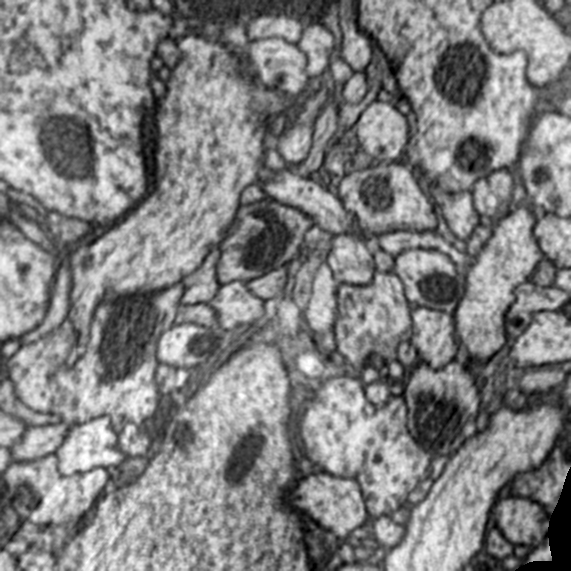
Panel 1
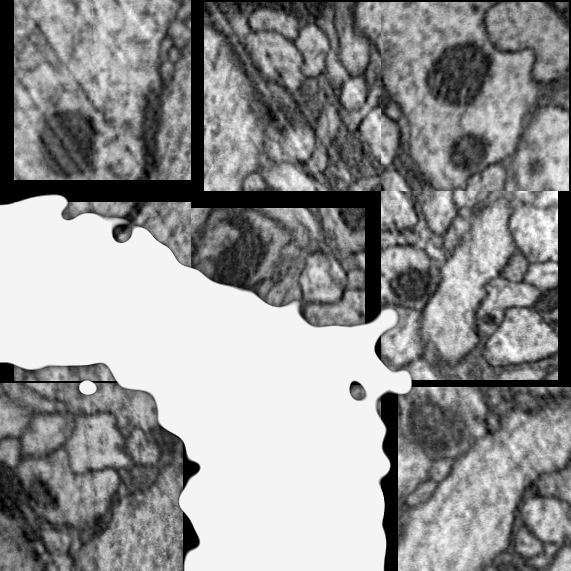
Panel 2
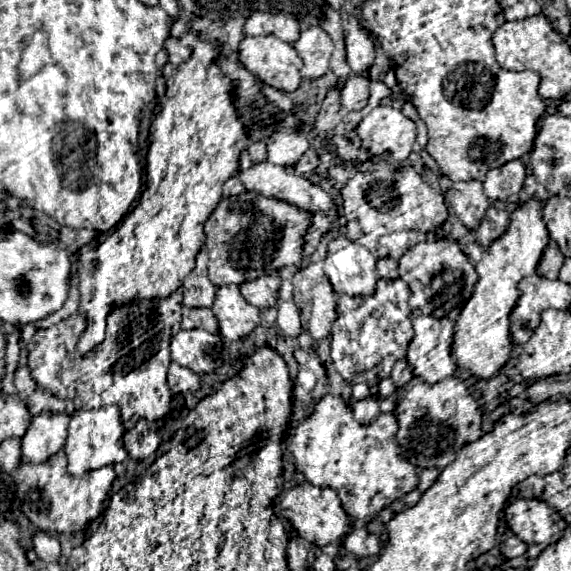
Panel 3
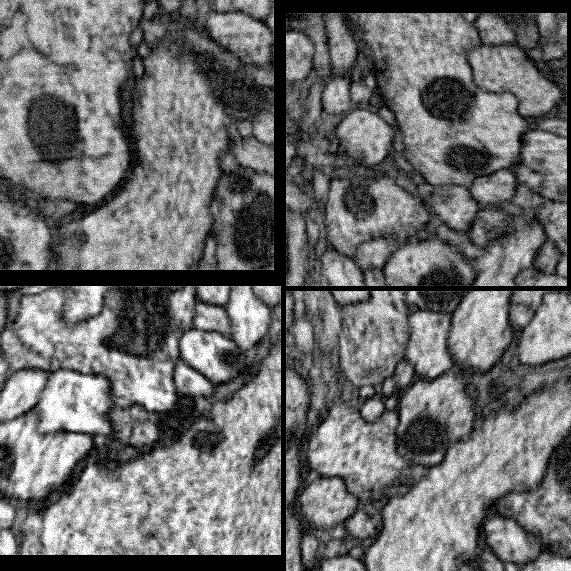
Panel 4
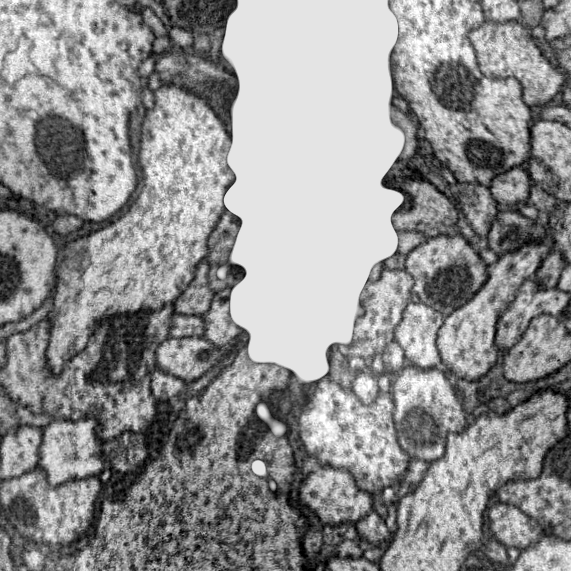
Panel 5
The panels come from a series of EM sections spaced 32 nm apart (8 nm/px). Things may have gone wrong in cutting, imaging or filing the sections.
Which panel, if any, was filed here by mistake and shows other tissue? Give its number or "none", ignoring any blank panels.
none

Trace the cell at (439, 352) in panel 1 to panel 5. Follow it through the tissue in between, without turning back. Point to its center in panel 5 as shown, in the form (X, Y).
(418, 335)

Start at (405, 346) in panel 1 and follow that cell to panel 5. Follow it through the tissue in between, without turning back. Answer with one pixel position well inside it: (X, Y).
(395, 359)

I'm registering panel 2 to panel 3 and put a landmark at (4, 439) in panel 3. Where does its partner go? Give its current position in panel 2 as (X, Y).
(1, 438)

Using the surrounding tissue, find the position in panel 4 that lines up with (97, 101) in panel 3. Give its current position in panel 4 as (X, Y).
(75, 80)

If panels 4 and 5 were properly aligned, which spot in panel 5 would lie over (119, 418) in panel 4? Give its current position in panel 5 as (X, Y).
(115, 450)

